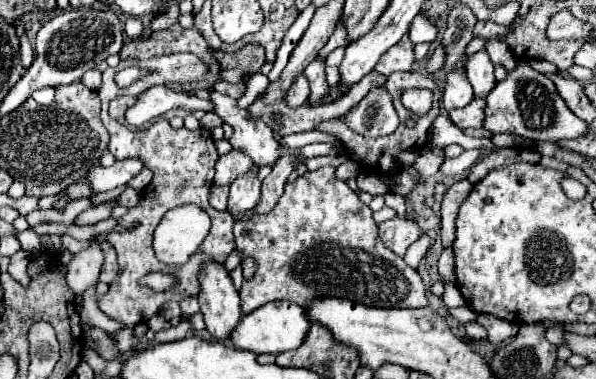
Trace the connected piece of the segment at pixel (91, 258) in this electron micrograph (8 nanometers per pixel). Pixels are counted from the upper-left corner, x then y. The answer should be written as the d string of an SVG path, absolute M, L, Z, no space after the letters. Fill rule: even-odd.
M92 240L92 246L78 252L74 256L74 260L68 264L66 282L68 282L68 288L76 296L82 296L92 284L98 282L102 260L104 260L104 256L102 256L102 252L98 248L98 242Z

